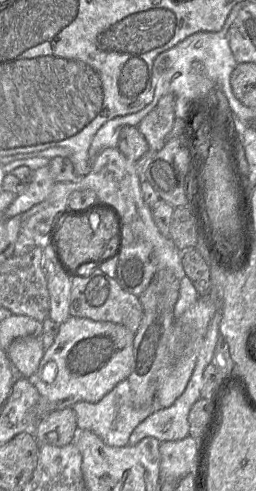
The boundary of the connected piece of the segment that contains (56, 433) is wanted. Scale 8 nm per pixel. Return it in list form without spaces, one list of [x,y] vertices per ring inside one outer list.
[[[72,407],[57,409],[46,415],[36,426],[34,437],[40,444],[62,447],[70,444],[77,429]]]

